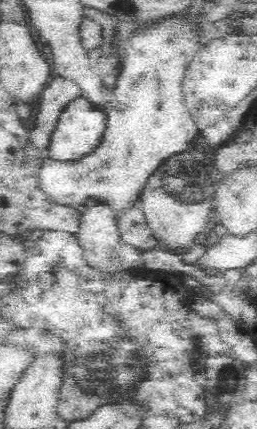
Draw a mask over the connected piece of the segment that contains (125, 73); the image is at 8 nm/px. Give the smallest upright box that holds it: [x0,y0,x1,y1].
[39,16,204,226]

